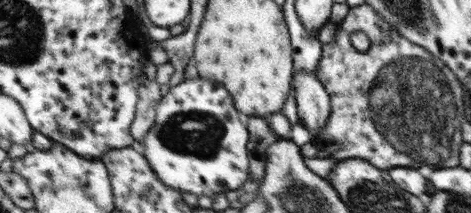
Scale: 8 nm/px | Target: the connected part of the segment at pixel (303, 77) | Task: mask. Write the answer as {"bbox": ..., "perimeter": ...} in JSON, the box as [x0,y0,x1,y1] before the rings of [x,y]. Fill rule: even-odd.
{"bbox":[295,71,330,137],"perimeter":[[[301,71],[295,75],[297,117],[314,137],[326,126],[330,116],[330,98],[325,87],[314,73]]]}

